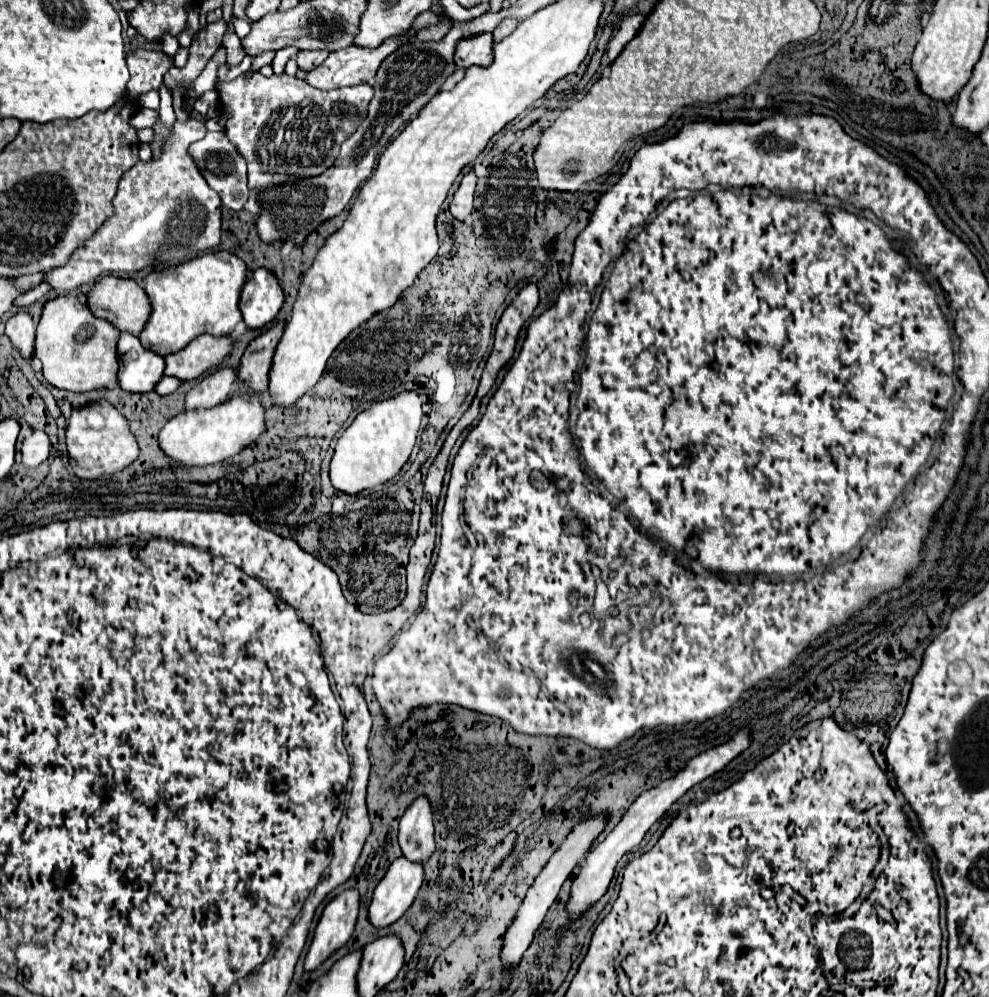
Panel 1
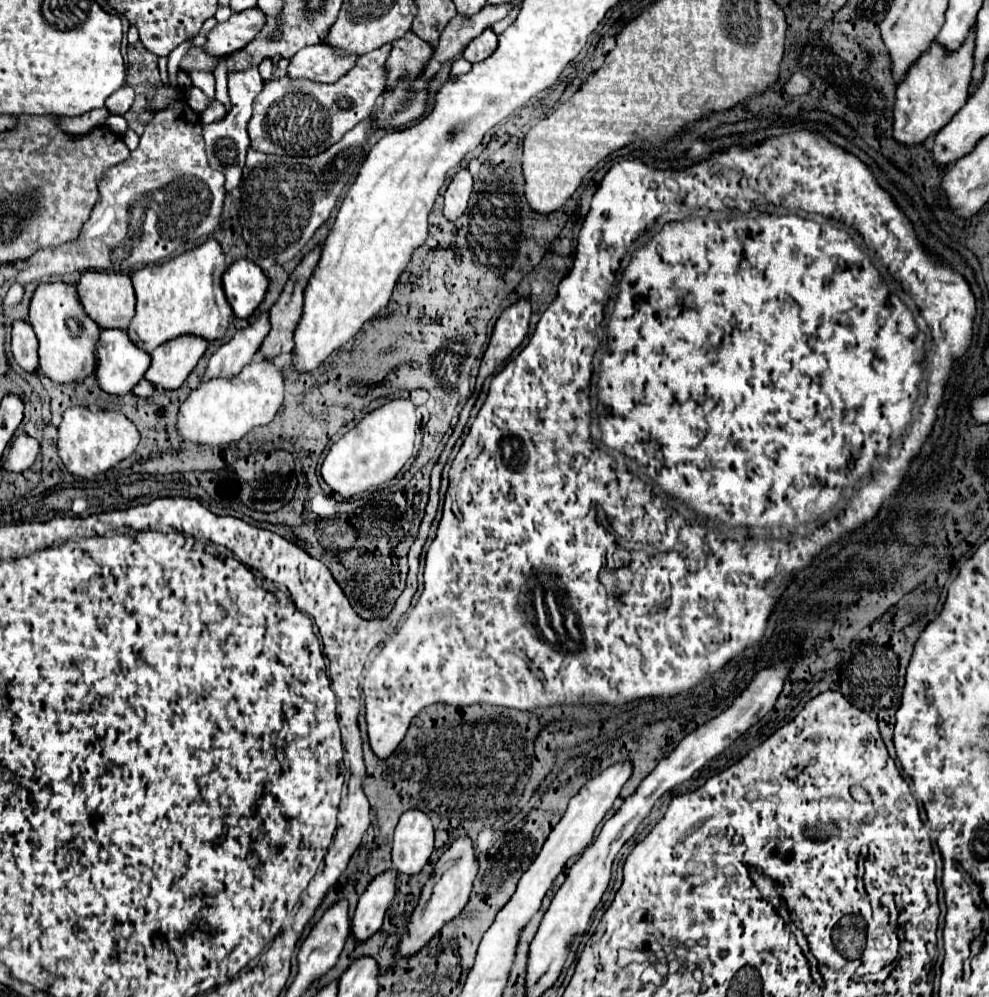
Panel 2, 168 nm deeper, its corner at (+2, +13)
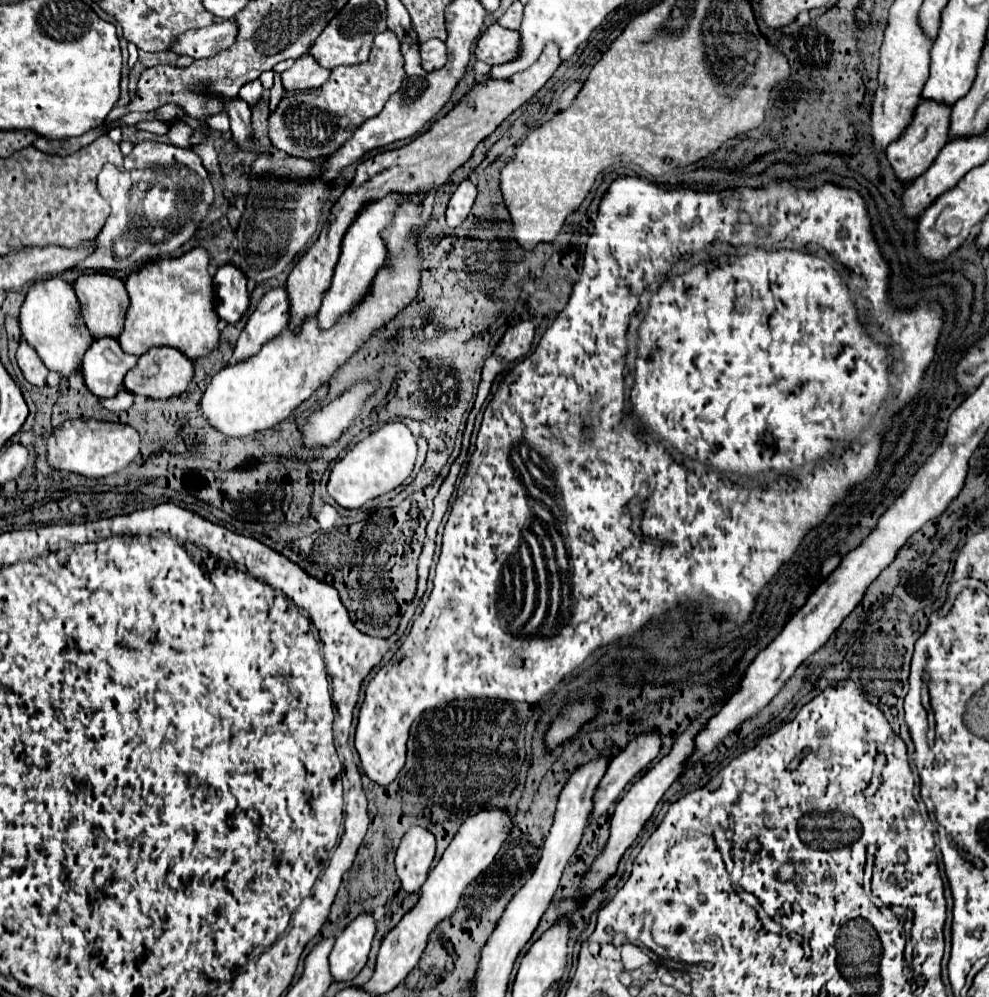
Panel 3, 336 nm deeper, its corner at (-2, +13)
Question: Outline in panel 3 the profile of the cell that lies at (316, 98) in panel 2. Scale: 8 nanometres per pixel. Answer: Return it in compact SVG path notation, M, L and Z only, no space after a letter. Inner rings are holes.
M392 31L374 35L370 57L366 63L336 67L324 87L312 95L298 95L282 99L276 113L270 115L270 141L276 149L304 159L316 159L332 155L354 131L366 121L376 117L384 103L402 87L404 57L400 53L400 41Z

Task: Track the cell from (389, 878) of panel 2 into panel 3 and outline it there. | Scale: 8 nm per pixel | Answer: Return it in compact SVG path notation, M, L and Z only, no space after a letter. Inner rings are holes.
M360 915L336 937L336 943L328 957L334 981L352 981L362 971L370 953L374 933L374 915Z

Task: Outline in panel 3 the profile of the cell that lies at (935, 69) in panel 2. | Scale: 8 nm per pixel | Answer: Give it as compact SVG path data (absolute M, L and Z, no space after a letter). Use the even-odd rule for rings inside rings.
M920 101L920 105L916 107L914 119L908 125L908 129L902 133L902 139L890 143L890 147L886 149L886 157L894 169L896 179L902 185L912 183L914 179L918 179L918 175L922 175L922 171L928 171L926 167L930 167L938 155L938 151L946 145L948 141L948 127L950 127L950 107L946 107L944 103L934 103L934 101Z

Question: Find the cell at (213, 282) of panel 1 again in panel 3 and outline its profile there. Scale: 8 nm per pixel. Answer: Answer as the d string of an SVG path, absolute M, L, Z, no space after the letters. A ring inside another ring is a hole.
M196 247L174 259L152 261L140 271L130 273L124 283L130 295L124 331L118 337L124 353L142 355L150 347L166 345L182 351L188 359L196 361L218 347L220 319L214 311L210 259L206 249Z

